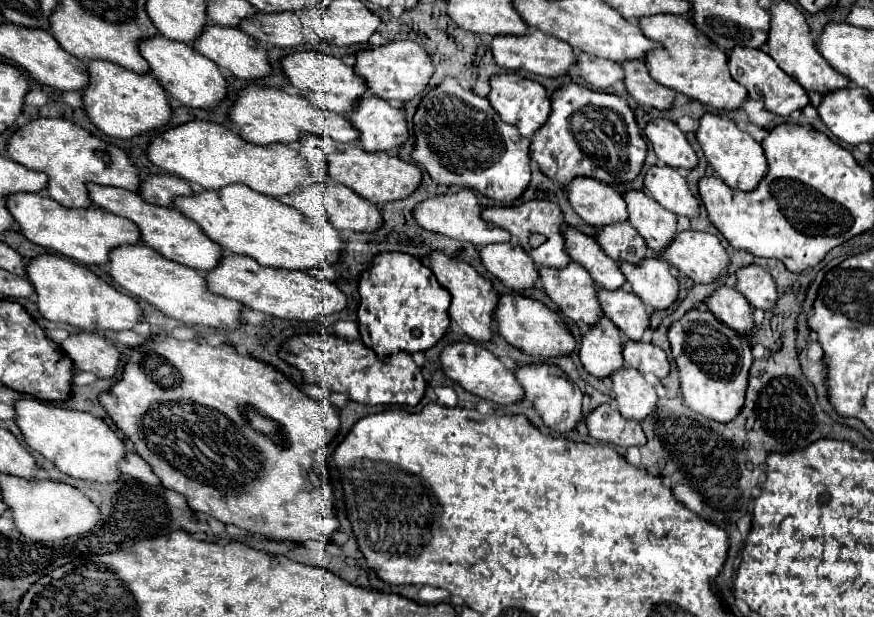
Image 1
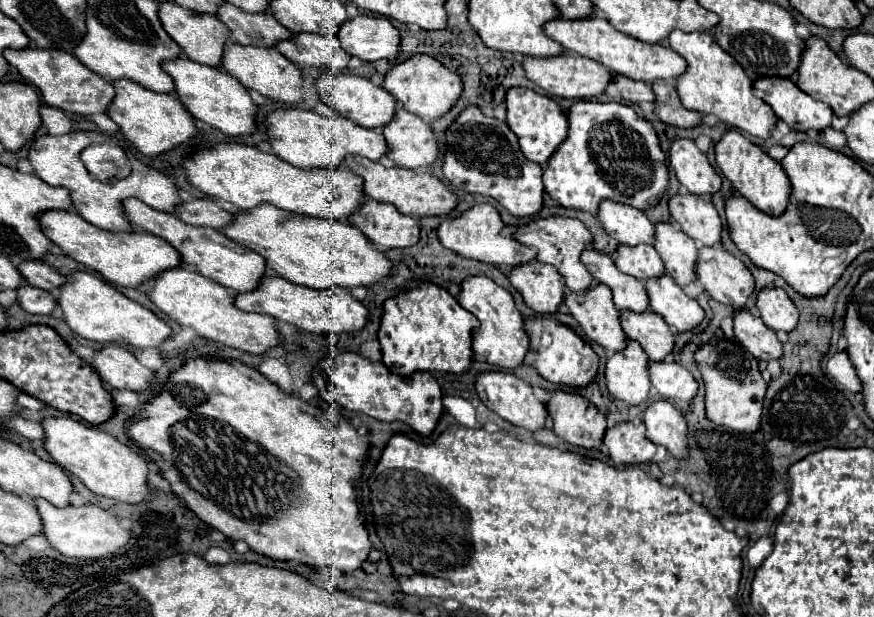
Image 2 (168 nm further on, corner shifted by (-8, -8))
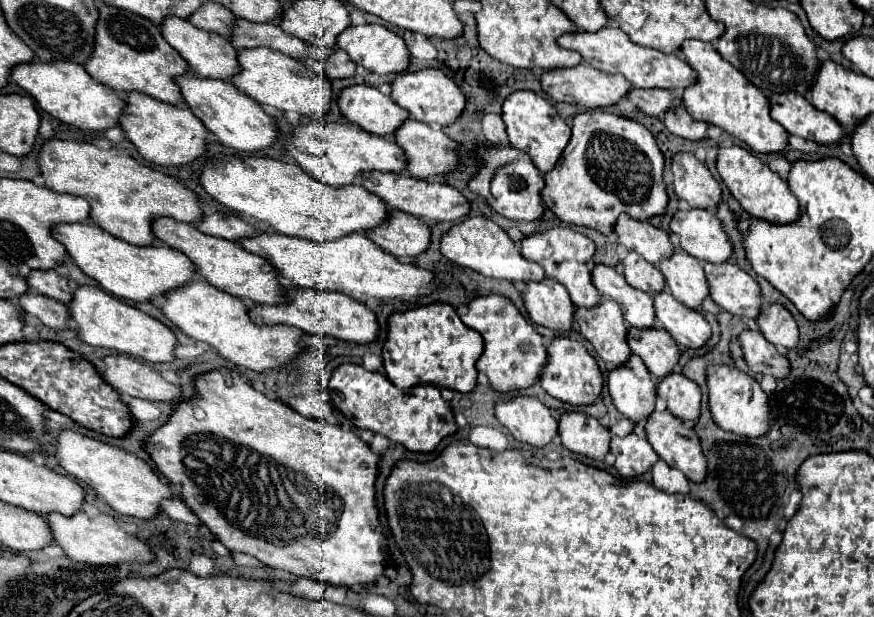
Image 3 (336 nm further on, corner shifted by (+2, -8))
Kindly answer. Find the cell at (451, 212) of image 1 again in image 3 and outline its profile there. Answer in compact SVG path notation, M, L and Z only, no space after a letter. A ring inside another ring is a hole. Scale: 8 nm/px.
M469 217L457 225L453 225L441 237L441 253L449 261L479 271L481 275L507 279L507 281L541 281L545 271L535 261L529 261L521 255L517 245L507 237L507 233L487 217Z

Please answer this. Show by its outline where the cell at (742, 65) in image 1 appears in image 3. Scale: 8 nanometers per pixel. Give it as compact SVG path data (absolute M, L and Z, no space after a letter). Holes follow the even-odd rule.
M771 93L771 117L785 127L787 133L799 135L815 143L839 143L845 135L841 125L829 113L813 109L813 105L799 93Z

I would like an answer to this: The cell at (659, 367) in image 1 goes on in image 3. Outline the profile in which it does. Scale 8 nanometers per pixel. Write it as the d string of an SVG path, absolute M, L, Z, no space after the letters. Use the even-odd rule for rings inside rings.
M681 373L665 375L657 383L657 397L665 399L667 409L679 419L683 417L685 421L695 421L699 417L701 389Z

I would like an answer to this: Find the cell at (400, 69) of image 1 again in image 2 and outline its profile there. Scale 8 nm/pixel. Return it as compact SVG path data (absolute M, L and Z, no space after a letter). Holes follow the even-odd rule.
M413 55L411 59L393 65L385 75L383 87L399 101L403 109L429 121L447 115L463 91L461 77L457 73L451 73L447 67L443 67L437 59L429 55Z

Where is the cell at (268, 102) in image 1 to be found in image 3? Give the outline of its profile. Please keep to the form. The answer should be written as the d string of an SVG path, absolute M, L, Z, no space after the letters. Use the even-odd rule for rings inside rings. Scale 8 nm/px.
M311 121L293 129L291 141L285 145L285 155L297 163L307 175L327 185L349 185L363 171L389 171L399 173L405 169L403 149L389 137L379 137L363 131L353 123L325 123Z

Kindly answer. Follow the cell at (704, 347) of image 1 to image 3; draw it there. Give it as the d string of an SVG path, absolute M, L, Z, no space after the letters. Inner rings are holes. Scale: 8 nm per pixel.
M711 365L707 371L709 389L709 411L713 421L725 431L733 431L741 437L761 437L769 429L769 397L761 385L735 365Z

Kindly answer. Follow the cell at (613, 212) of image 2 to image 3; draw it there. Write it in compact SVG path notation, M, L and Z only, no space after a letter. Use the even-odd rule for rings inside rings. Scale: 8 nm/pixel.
M619 215L613 233L617 235L619 245L637 251L653 265L657 265L659 259L669 257L675 249L669 241L669 233L653 227L649 221L637 221L629 215Z

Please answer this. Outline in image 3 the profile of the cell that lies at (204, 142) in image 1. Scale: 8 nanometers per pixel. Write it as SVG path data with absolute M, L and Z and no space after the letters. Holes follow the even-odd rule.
M225 155L225 159L219 159L213 165L205 165L201 169L201 187L221 205L255 217L257 221L267 223L273 231L283 233L283 235L293 235L293 237L303 237L323 243L323 241L333 241L339 239L343 235L349 235L353 231L365 231L365 229L373 229L377 225L381 225L387 217L387 207L385 203L371 191L367 191L361 185L343 185L343 187L333 187L333 185L325 185L313 177L309 177L301 167L297 165L289 165L277 159L269 159L269 157L237 157L237 155Z

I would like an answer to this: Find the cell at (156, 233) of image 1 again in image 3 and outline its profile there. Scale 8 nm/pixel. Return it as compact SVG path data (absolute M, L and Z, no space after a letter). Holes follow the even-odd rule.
M155 217L151 229L157 239L163 239L165 245L183 251L195 265L195 271L213 287L255 303L281 303L283 287L277 281L277 271L263 257L245 251L233 241L205 235L193 223L181 223L171 217Z

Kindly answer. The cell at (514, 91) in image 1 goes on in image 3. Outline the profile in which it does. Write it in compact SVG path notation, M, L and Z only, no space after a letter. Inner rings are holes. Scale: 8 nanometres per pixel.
M533 91L511 93L503 103L503 121L507 125L511 147L527 153L535 167L543 167L543 173L553 169L571 137L571 127L567 125L567 121L559 117L555 107L547 99L535 95Z

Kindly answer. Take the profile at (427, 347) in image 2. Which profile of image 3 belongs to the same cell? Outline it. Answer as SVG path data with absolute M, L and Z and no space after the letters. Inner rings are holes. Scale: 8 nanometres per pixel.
M435 301L427 307L391 313L387 319L387 341L383 343L385 375L399 387L409 389L417 383L431 383L463 393L477 385L475 361L481 355L483 341L477 331L467 327L455 307Z

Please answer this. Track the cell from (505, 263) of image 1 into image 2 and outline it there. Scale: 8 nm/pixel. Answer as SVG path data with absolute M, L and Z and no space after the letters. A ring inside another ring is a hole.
M531 261L527 265L519 265L511 271L509 281L523 295L527 307L541 315L557 313L563 305L563 275L559 275L557 269L547 263Z

